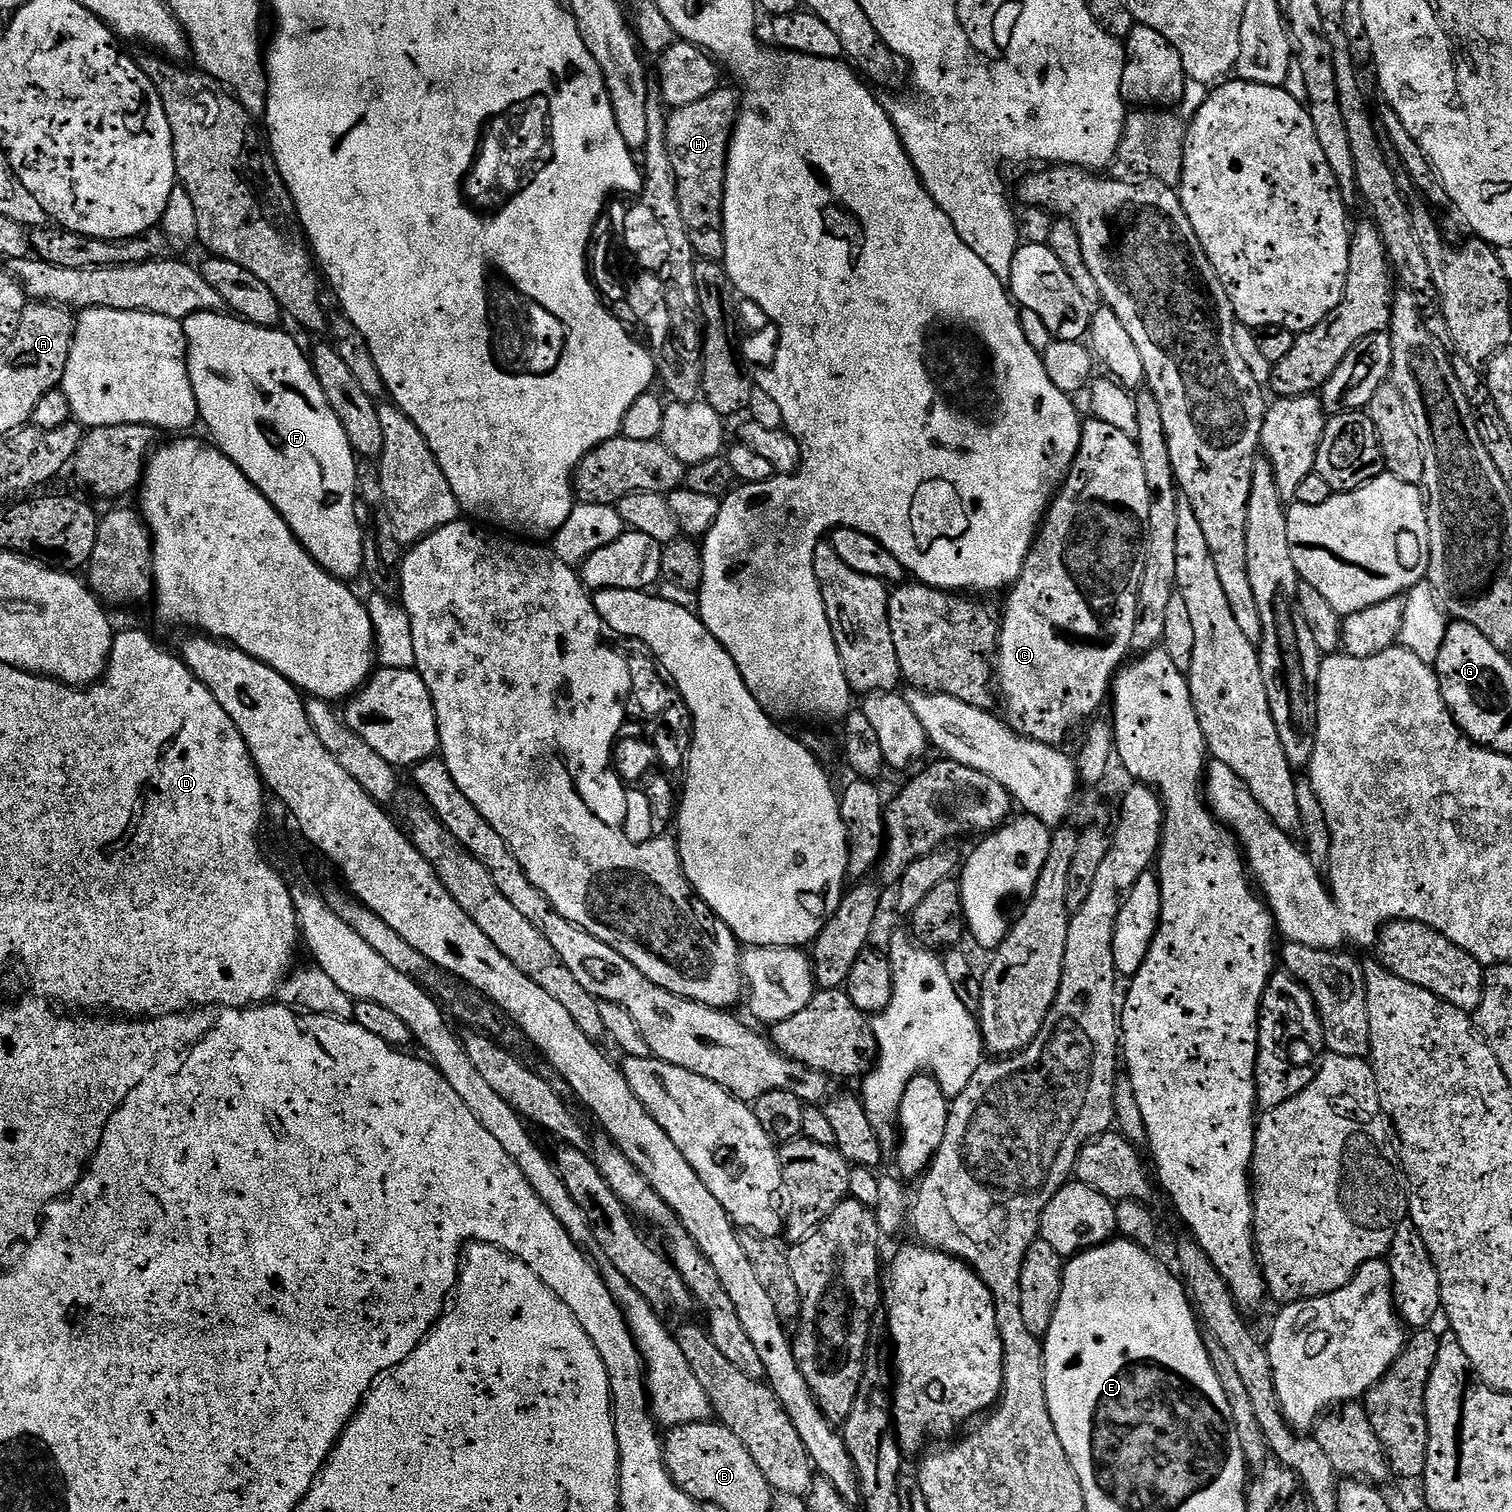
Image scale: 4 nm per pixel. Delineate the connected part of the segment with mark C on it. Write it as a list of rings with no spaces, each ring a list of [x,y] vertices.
[[[1095,418],[1085,419],[1080,429],[1080,449],[1074,458],[1072,468],[1064,477],[1060,491],[1056,493],[1052,503],[1048,505],[1048,510],[1044,513],[1044,523],[1036,533],[1036,541],[1032,543],[1032,548],[1028,551],[1024,568],[1020,571],[1016,583],[1011,585],[1010,591],[1007,593],[1007,595],[1009,594],[1008,605],[1003,605],[1002,608],[1000,640],[996,644],[996,659],[994,661],[994,684],[998,689],[999,699],[1000,696],[1004,699],[1005,713],[1003,712],[1003,715],[1006,717],[1006,723],[1015,732],[1027,736],[1030,740],[1060,746],[1063,745],[1064,735],[1071,728],[1078,727],[1080,723],[1083,725],[1085,721],[1099,713],[1096,711],[1103,704],[1105,707],[1110,696],[1112,682],[1132,652],[1134,618],[1138,614],[1138,586],[1142,586],[1142,570],[1146,570],[1144,537],[1148,535],[1149,522],[1150,490],[1146,490],[1146,474],[1134,437],[1130,434],[1122,434],[1122,430],[1110,426],[1110,422],[1102,422]]]

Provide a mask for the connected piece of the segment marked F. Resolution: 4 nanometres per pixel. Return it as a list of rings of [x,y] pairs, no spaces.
[[[223,311],[218,312],[196,312],[193,316],[188,316],[183,320],[184,336],[188,340],[188,373],[190,382],[194,390],[194,398],[198,402],[200,420],[208,427],[207,435],[211,443],[220,449],[246,478],[265,496],[282,514],[282,518],[290,526],[290,530],[298,538],[300,545],[304,547],[332,576],[336,576],[342,581],[352,582],[356,575],[364,572],[364,534],[365,529],[360,528],[360,520],[356,517],[356,504],[358,505],[358,493],[356,490],[356,470],[358,467],[358,457],[350,446],[350,438],[346,438],[346,430],[342,430],[342,422],[338,422],[338,414],[330,410],[330,402],[326,402],[326,394],[322,394],[320,380],[316,372],[312,369],[312,361],[307,351],[300,349],[300,344],[292,336],[280,332],[279,327],[263,328],[257,324],[251,324],[249,320],[241,320],[235,314],[224,316]]]

